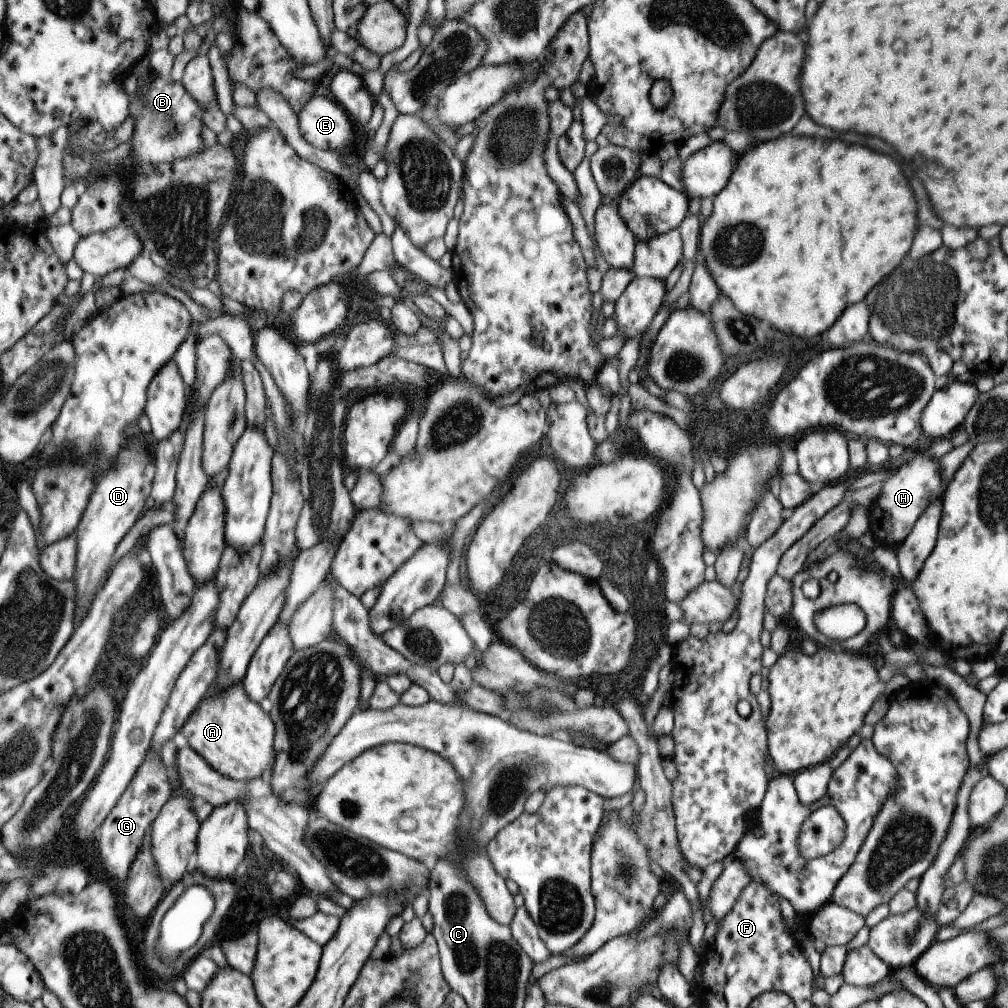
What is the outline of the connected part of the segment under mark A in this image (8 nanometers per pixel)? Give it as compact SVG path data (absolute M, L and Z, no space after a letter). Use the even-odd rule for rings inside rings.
M237 681L222 691L209 692L188 714L179 732L187 744L212 768L227 779L250 781L274 763L274 726L268 714L252 701Z

